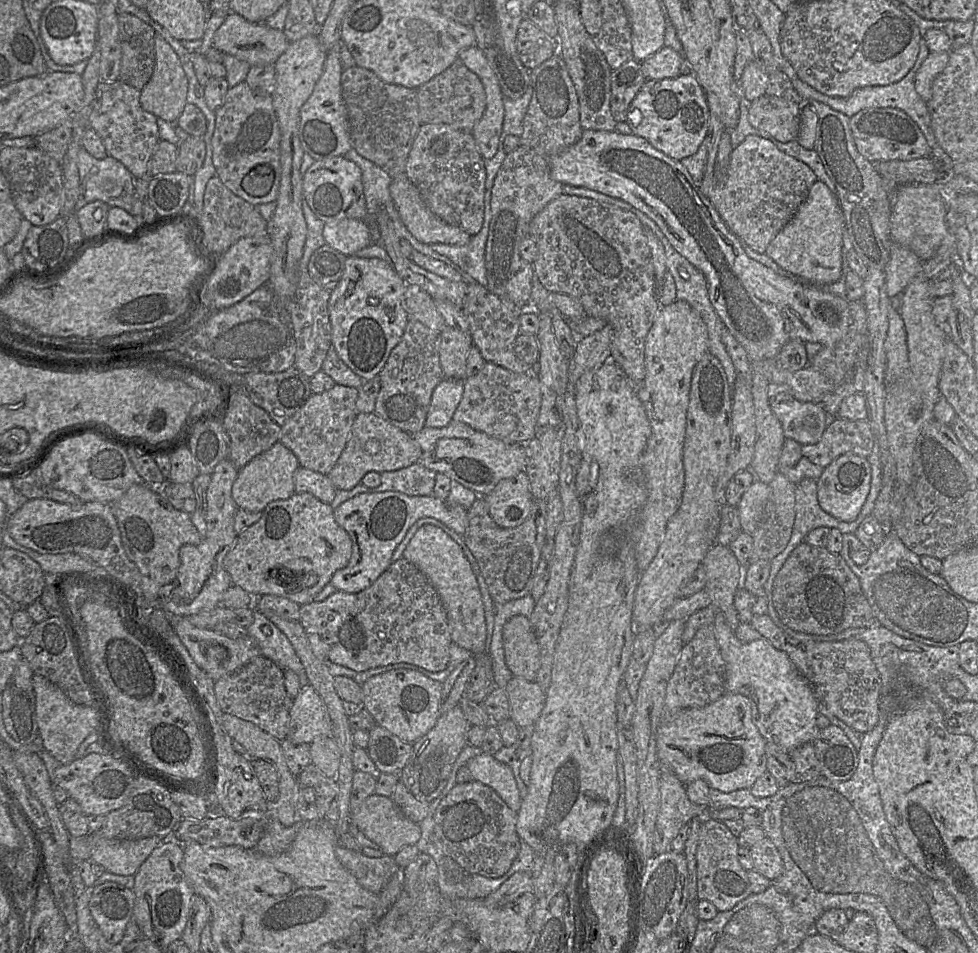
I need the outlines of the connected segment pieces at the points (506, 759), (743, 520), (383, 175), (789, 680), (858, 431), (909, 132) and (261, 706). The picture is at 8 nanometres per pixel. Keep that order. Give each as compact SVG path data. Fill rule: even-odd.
M533 727L520 728L519 735L515 743L509 747L503 746L493 755L496 760L511 768L522 800L528 793L528 786L520 778L519 771L522 761L532 754L532 732Z
M754 480L744 492L739 504L740 531L752 534L763 513L770 496L770 487L762 481Z
M353 147L343 157L353 161L361 170L363 192L367 211L370 216L376 217L381 208L385 209L400 239L408 240L414 250L433 259L442 261L458 272L461 270L451 259L434 251L431 245L418 241L409 232L402 222L390 195L389 185L392 177L386 171L359 155Z
M719 610L712 624L713 633L725 663L725 692L741 694L751 704L752 720L767 742L786 752L812 742L820 729L816 724L819 701L808 680L786 653L761 638L749 643L738 640Z
M835 417L816 444L802 446L802 455L825 468L845 453L867 458L873 450L874 441L867 419L851 421Z
M891 107L863 109L850 118L849 125L859 153L871 163L907 161L930 155L919 126L902 110Z
M263 655L252 659L240 670L215 681L214 692L224 713L252 722L280 742L287 738L293 700L286 693L284 670L270 659Z

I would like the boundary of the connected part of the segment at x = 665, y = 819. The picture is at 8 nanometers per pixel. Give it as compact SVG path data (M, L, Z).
M660 763L660 805L654 831L654 854L659 855L669 851L671 841L677 836L680 829L685 824L688 824L692 818L700 819L702 817L702 820L713 818L720 821L728 819L738 820L741 817L742 811L735 807L711 810L709 806L692 803L687 796L685 785L678 780L672 771L668 770L667 767L663 767Z

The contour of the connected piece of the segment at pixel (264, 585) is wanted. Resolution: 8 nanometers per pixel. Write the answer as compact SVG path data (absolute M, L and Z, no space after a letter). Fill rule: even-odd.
M304 492L294 493L288 499L275 500L268 504L259 521L238 534L235 544L224 558L223 565L231 577L232 585L241 587L254 598L270 594L303 606L314 601L331 582L337 570L347 566L351 555L351 538L335 521L334 509L330 504L325 504L314 495Z

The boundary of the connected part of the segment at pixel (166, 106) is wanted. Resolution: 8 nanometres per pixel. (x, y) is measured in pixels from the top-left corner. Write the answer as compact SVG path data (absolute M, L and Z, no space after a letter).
M158 33L154 40L155 66L147 84L140 90L140 104L144 110L157 118L176 122L187 103L188 80L178 55L169 43Z

